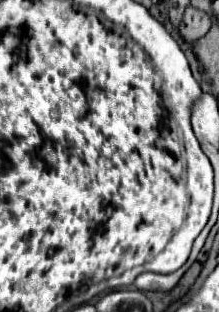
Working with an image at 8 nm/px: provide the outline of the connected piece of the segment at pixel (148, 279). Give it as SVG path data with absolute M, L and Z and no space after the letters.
M191 261L187 265L183 265L179 271L171 273L171 275L159 275L159 273L141 273L135 279L135 287L139 291L171 291L177 281L181 279L181 275L187 271L187 267L191 265Z

